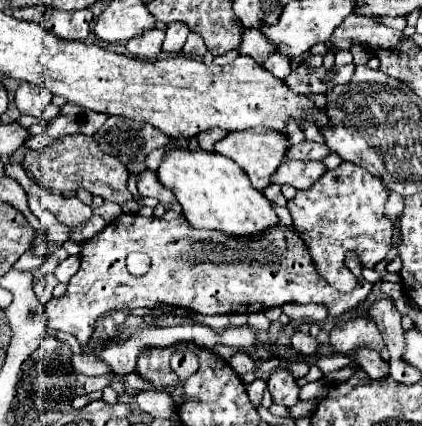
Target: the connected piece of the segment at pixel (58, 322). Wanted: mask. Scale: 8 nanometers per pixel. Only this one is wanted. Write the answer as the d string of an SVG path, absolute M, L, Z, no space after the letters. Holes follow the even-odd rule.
M168 210L162 220L154 216L144 218L140 214L120 214L118 220L110 222L96 238L88 240L82 246L80 262L82 262L80 270L68 282L68 292L58 300L50 300L46 304L46 312L48 312L48 328L72 334L84 350L92 336L96 318L114 310L130 312L136 308L154 308L156 302L166 302L170 306L186 308L198 314L234 314L234 312L252 314L252 312L264 312L272 306L298 302L298 304L322 304L326 306L328 316L336 320L344 312L356 310L372 290L372 282L364 280L360 270L354 270L358 278L358 286L350 294L342 294L330 288L330 284L326 284L326 280L316 274L316 268L310 262L310 254L306 252L306 244L300 240L294 228L286 228L284 224L278 224L276 228L270 228L268 232L264 232L260 238L230 240L222 232L194 230L188 224L188 220L174 210ZM130 252L150 254L152 268L146 276L134 278L130 272L126 272L124 260Z

